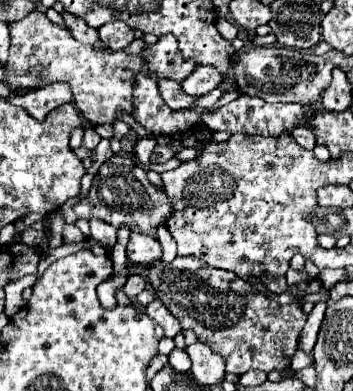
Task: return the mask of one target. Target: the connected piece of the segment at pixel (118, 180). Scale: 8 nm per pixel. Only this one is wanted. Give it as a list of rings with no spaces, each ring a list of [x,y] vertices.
[[[102,164],[92,180],[90,194],[80,200],[76,206],[76,216],[84,220],[104,220],[112,224],[116,230],[130,230],[130,232],[142,232],[156,236],[158,226],[166,226],[168,218],[172,216],[172,202],[168,194],[164,194],[164,188],[154,186],[146,178],[146,170],[140,166],[106,166]]]

